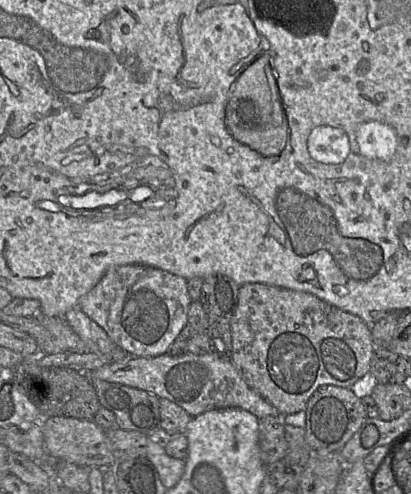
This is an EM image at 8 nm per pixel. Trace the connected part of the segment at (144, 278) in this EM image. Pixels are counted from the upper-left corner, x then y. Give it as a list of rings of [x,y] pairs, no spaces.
[[[129,264],[108,269],[77,308],[103,328],[117,348],[132,356],[156,357],[167,352],[188,323],[191,302],[185,278],[163,269]]]

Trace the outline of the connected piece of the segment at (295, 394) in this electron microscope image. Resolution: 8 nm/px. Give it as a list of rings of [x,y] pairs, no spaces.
[[[262,283],[241,285],[230,326],[234,366],[248,386],[272,404],[279,415],[305,410],[311,395],[322,385],[360,388],[370,377],[375,351],[370,325],[312,293]]]

